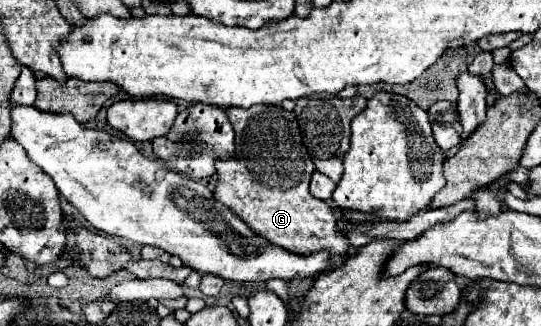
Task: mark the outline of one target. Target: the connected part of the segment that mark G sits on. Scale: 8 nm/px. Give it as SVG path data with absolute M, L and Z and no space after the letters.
M281 106L229 108L229 120L237 134L237 150L231 162L217 162L215 200L241 216L253 232L265 236L279 248L289 248L307 256L309 252L327 250L331 254L329 270L341 268L349 258L349 240L337 228L333 208L309 194L309 180L315 166L303 146L301 132L293 112Z

